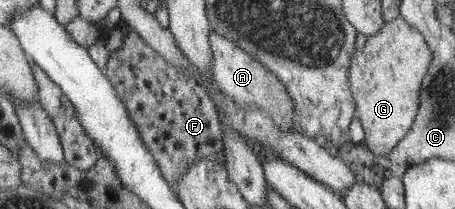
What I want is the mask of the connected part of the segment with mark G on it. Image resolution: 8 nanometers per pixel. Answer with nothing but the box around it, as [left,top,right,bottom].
[348,16,434,156]

